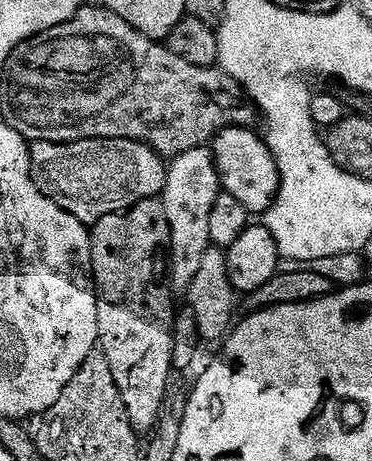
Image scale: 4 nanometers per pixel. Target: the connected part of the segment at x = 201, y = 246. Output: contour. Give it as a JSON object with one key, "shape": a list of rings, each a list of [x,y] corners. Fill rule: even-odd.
{"shape":[[[208,146],[187,149],[182,155],[172,156],[165,172],[163,202],[169,226],[167,248],[167,275],[174,292],[185,293],[198,272],[203,255],[211,248],[211,208],[215,197],[222,194],[221,179],[217,176],[217,166],[212,150]]]}

